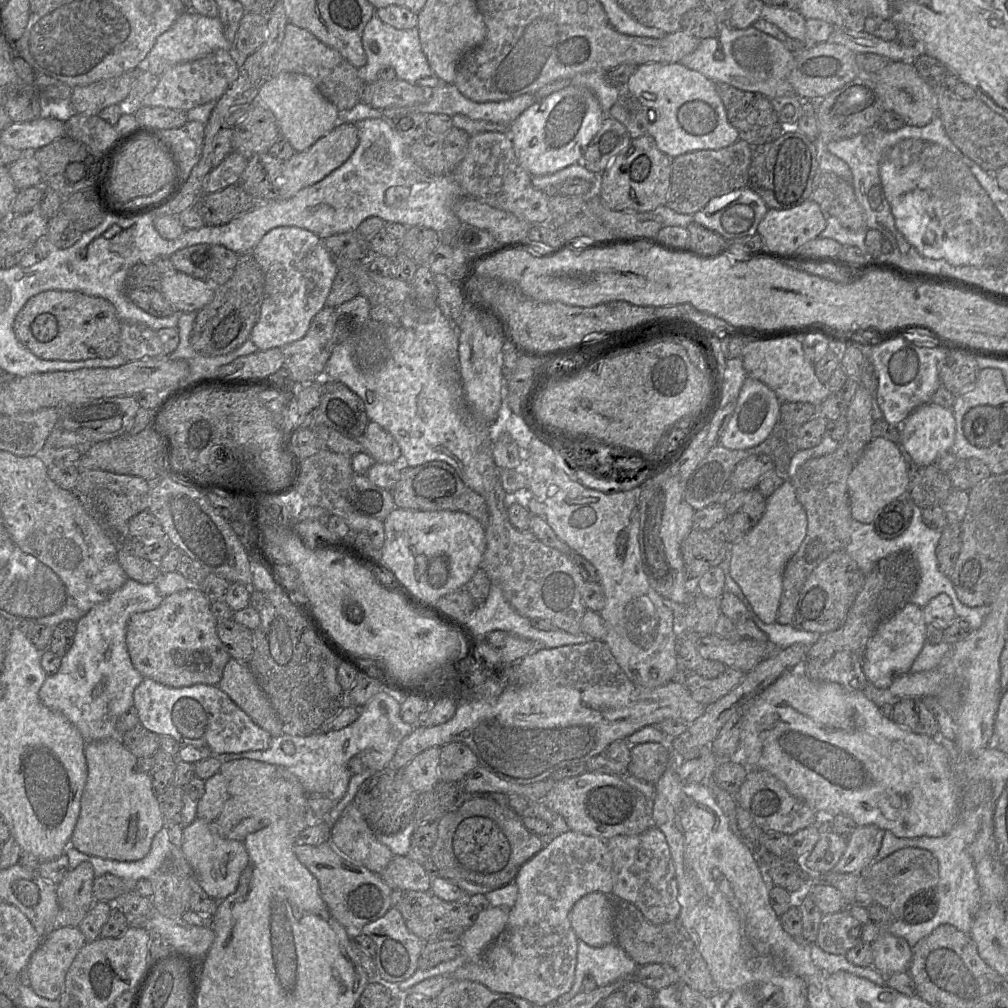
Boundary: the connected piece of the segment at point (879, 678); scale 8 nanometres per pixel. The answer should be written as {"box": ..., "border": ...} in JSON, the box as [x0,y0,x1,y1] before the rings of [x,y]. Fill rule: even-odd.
{"box":[862,603,926,689],"border":[[[908,603],[877,628],[863,655],[862,668],[869,684],[887,689],[897,677],[910,672],[926,643],[926,626],[923,610],[914,603]]]}

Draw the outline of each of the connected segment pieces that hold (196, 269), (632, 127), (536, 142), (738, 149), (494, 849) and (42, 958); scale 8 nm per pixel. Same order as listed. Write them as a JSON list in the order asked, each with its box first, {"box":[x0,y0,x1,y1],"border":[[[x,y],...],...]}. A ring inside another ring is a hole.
[{"box":[170,244,212,279],"border":[[[195,244],[178,250],[170,256],[176,271],[200,279],[209,279],[212,270],[212,246]]]},{"box":[608,90,650,139],"border":[[[625,90],[609,110],[608,117],[620,122],[632,139],[647,135],[650,123],[648,109]]]},{"box":[509,84,604,175],"border":[[[569,84],[526,109],[509,127],[517,158],[531,175],[548,175],[581,162],[582,155],[601,128],[604,113],[585,87]]]},{"box":[666,140,753,215],"border":[[[743,140],[718,150],[698,150],[689,152],[671,161],[670,188],[667,196],[666,206],[680,214],[693,215],[703,209],[711,199],[714,203],[720,197],[734,190],[748,186],[748,170],[753,154],[753,147]]]},{"box":[453,817,510,875],"border":[[[471,817],[463,820],[453,836],[453,852],[467,869],[488,875],[502,870],[510,857],[510,844],[490,819]]]},{"box":[27,926,86,1000],"border":[[[74,926],[57,928],[43,938],[39,947],[31,955],[27,965],[29,986],[38,996],[48,1000],[58,999],[64,986],[66,974],[75,957],[86,943],[84,934],[78,927]]]}]

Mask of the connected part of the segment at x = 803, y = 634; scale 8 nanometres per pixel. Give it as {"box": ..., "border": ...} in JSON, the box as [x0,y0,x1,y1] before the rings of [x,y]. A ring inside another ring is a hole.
{"box":[751,615,821,649],"border":[[[751,615],[751,619],[753,619],[757,626],[768,636],[768,641],[771,645],[780,649],[798,643],[811,646],[821,635],[815,632],[798,630],[792,627],[791,624],[784,625],[776,621],[774,623],[766,624],[754,615]]]}

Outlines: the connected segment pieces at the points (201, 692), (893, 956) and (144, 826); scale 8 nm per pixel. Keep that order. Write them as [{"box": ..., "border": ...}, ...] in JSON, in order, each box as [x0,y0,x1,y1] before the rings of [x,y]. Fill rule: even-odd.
[{"box":[133,678,272,756],"border":[[[144,678],[133,694],[133,707],[139,723],[159,736],[170,736],[180,746],[207,748],[212,756],[267,750],[272,736],[258,726],[218,686],[196,684],[172,688]]]},{"box":[870,930,912,975],"border":[[[883,930],[870,945],[874,954],[873,967],[882,975],[908,971],[912,948],[904,938]]]},{"box":[70,739,164,860],"border":[[[118,739],[86,742],[85,758],[88,776],[70,845],[103,859],[141,860],[149,853],[153,838],[164,823],[150,774],[137,768],[138,759]]]}]

